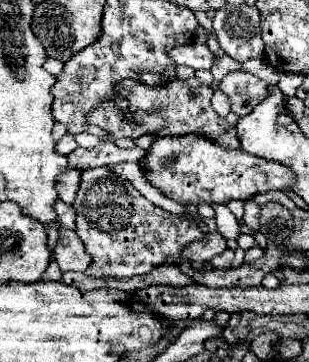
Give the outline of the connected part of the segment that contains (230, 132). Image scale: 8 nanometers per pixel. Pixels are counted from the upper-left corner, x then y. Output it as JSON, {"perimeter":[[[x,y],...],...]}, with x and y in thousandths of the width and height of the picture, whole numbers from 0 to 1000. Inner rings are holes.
{"perimeter":[[[618,213],[618,218],[560,218],[534,235],[502,235],[482,240],[456,224],[437,218],[392,218],[379,235],[385,262],[398,262],[424,301],[437,307],[437,340],[411,340],[392,329],[385,301],[372,301],[372,273],[359,279],[333,279],[327,290],[314,290],[294,318],[282,318],[282,340],[288,345],[314,345],[327,356],[340,356],[359,378],[385,384],[385,378],[424,378],[424,384],[450,384],[456,373],[502,373],[502,378],[540,378],[540,373],[657,373],[696,395],[709,395],[728,412],[773,412],[780,395],[767,384],[767,362],[754,345],[741,345],[722,323],[709,323],[689,296],[683,296],[683,262],[689,246],[676,235],[663,235],[644,213]],[[638,246],[644,268],[618,273],[612,251]]]}

